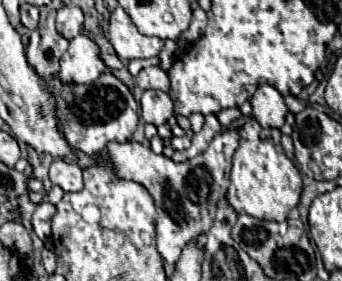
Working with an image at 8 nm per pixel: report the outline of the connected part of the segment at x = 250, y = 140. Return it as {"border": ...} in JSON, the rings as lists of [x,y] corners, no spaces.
{"border":[[[249,119],[239,129],[239,147],[233,155],[231,185],[227,191],[227,201],[237,213],[247,213],[265,221],[287,221],[287,215],[297,207],[303,191],[303,177],[293,161],[285,155],[281,147],[281,131],[265,129],[255,119]]]}

